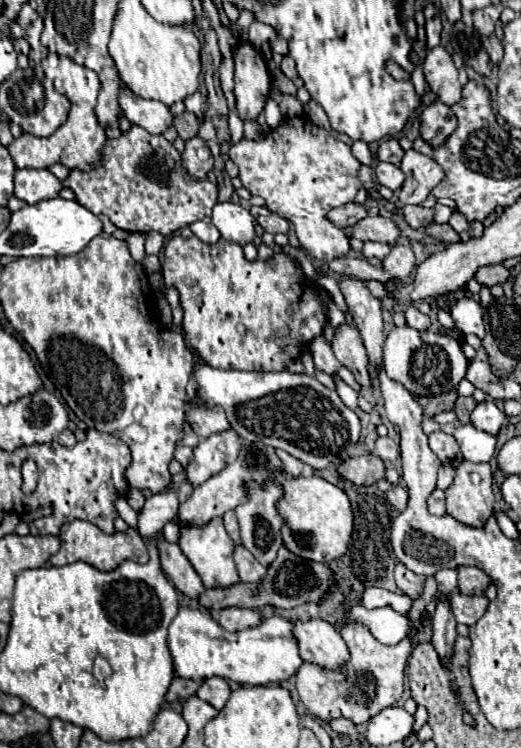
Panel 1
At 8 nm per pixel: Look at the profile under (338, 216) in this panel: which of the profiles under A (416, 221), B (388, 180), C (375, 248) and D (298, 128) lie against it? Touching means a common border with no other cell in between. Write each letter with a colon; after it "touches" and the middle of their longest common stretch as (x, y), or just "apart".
A: apart
B: apart
C: apart
D: touches (335, 207)

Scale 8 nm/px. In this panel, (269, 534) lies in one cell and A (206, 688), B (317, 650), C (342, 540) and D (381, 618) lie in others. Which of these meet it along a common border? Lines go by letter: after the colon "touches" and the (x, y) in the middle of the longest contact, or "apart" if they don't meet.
A: apart
B: apart
C: touches (279, 512)
D: apart

